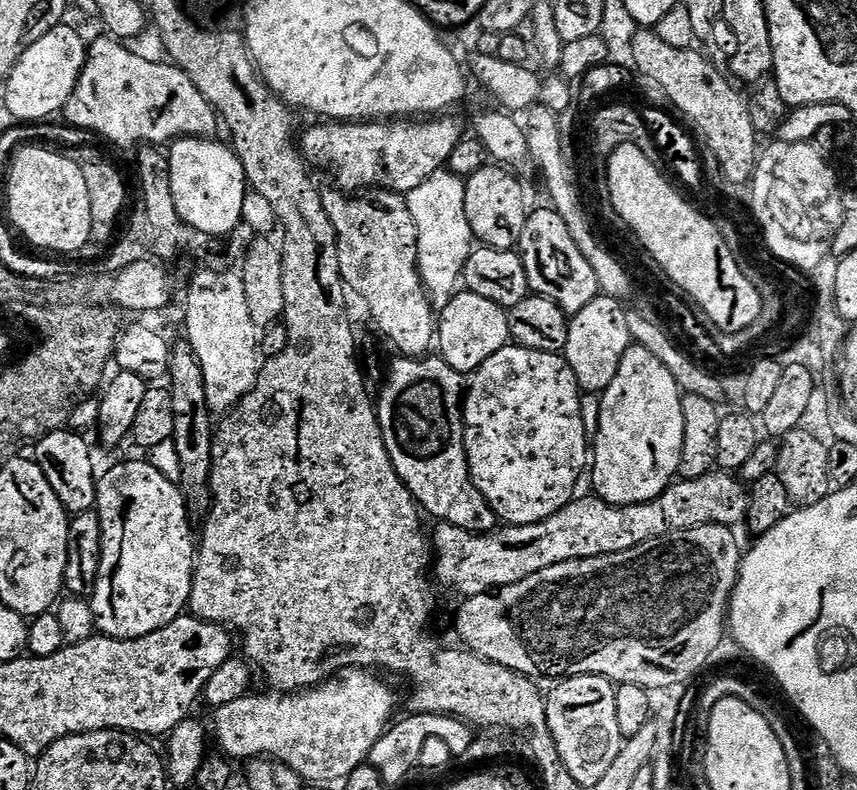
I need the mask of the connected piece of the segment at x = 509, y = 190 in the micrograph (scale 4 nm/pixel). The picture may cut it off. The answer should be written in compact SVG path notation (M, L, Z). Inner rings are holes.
M484 167L473 173L470 177L470 213L475 233L485 245L494 248L516 248L519 245L520 235L528 228L528 215L532 212L532 204L528 201L528 192L524 184L512 172L507 172L507 167Z

